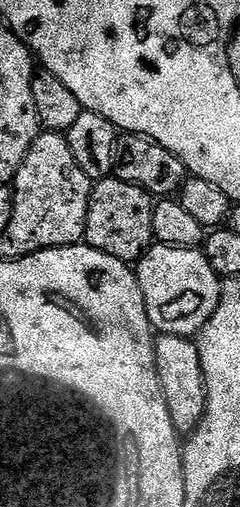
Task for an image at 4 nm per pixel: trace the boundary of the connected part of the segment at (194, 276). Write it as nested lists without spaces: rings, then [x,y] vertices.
[[[153,244],[140,258],[134,272],[142,287],[146,315],[157,334],[195,338],[204,330],[220,302],[222,279],[200,249]]]

